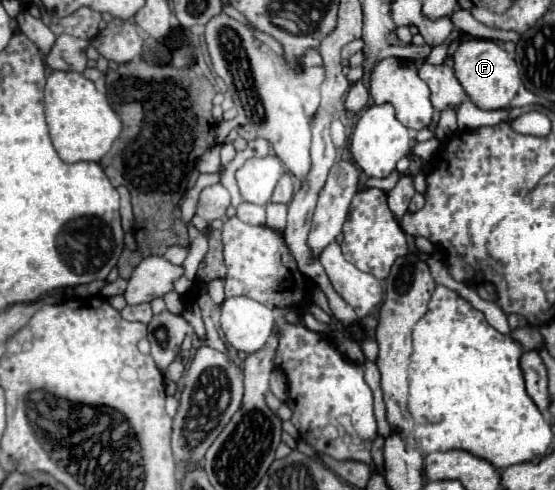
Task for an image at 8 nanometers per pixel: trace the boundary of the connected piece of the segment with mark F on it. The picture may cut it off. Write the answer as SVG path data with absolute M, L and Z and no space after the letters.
M464 40L454 54L454 72L464 86L468 98L482 110L506 110L520 88L520 74L516 62L492 40Z

